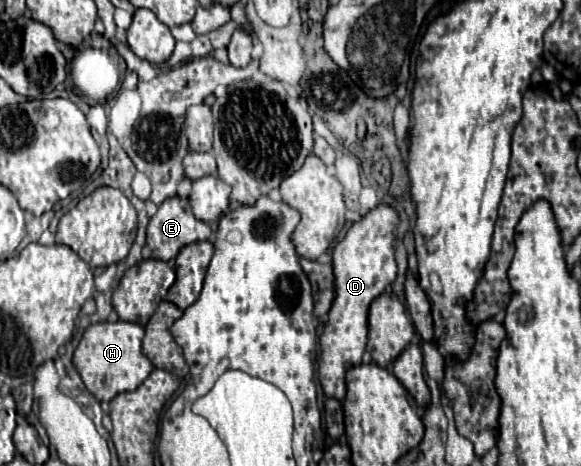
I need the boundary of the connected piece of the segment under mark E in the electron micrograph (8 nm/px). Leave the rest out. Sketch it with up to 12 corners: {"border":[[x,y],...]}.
{"border":[[180,196],[158,206],[146,244],[158,260],[200,240],[212,228]]}

